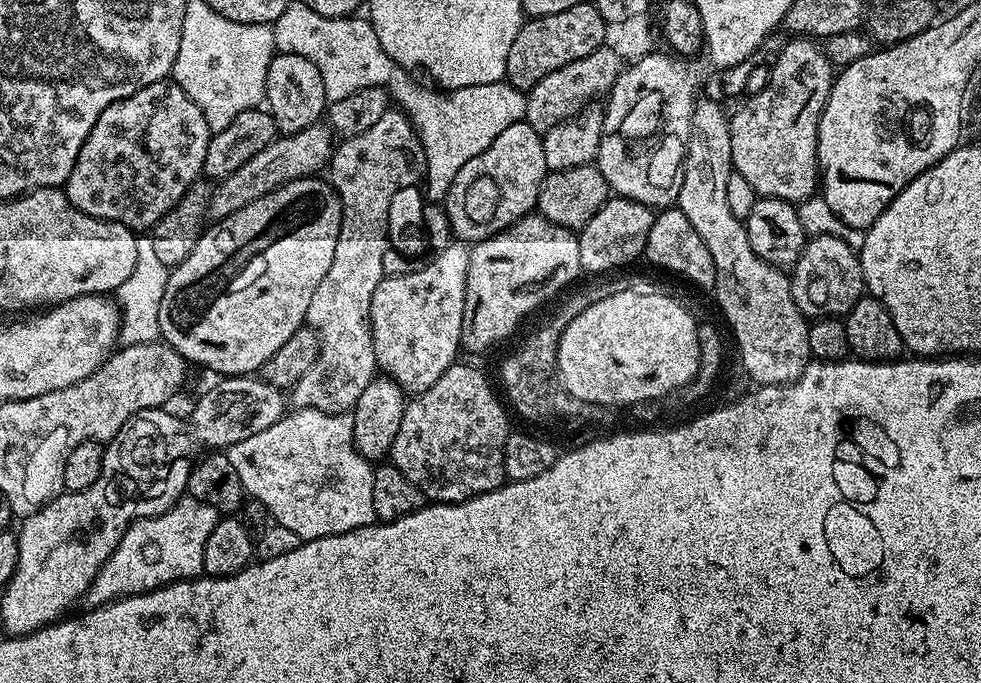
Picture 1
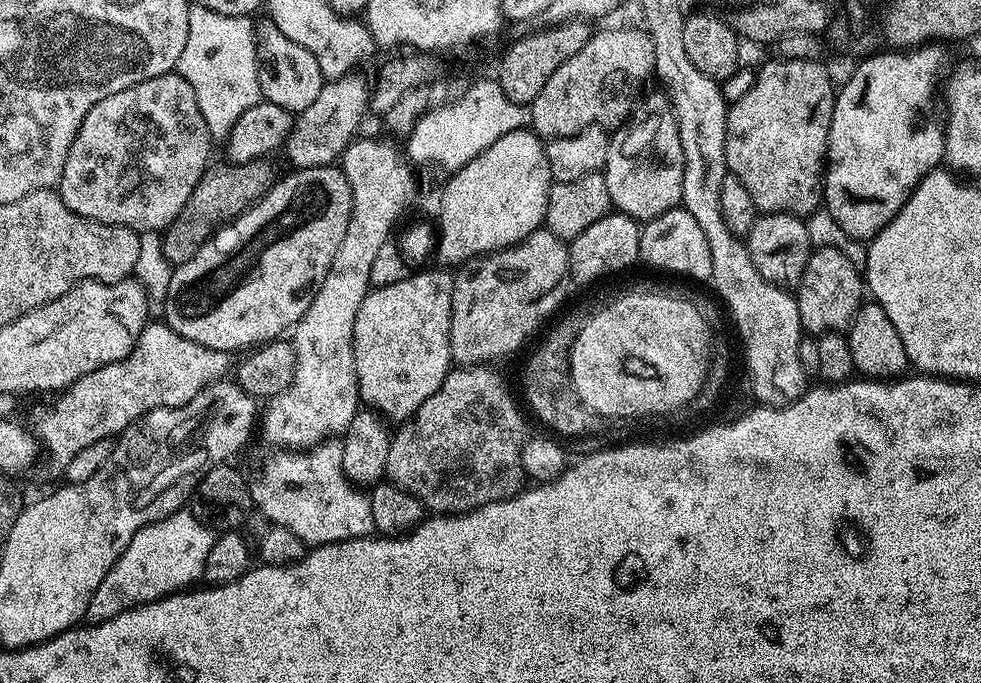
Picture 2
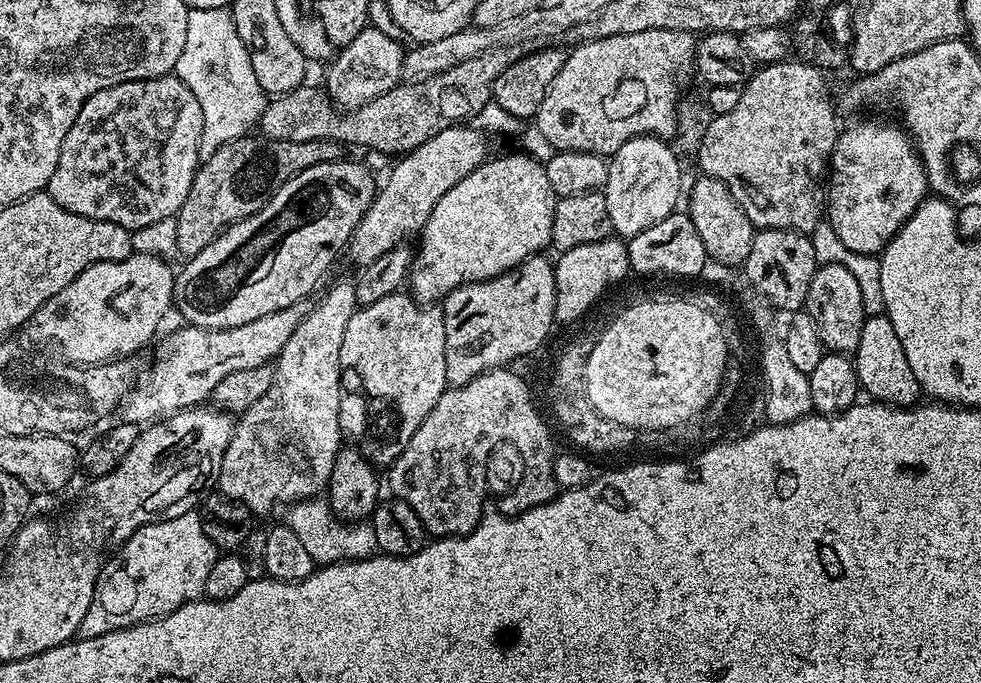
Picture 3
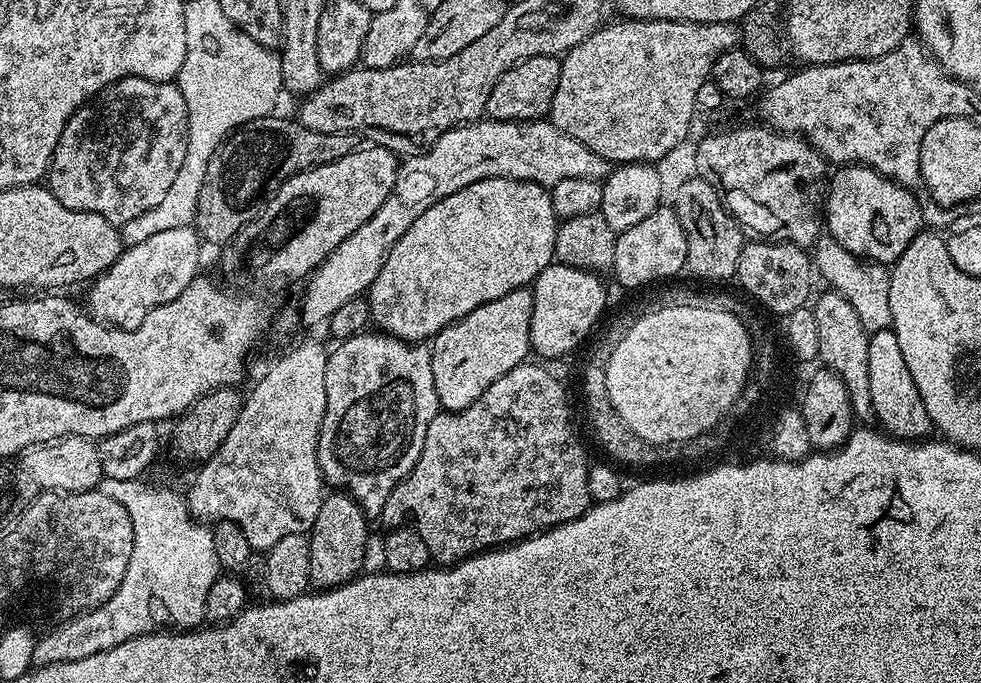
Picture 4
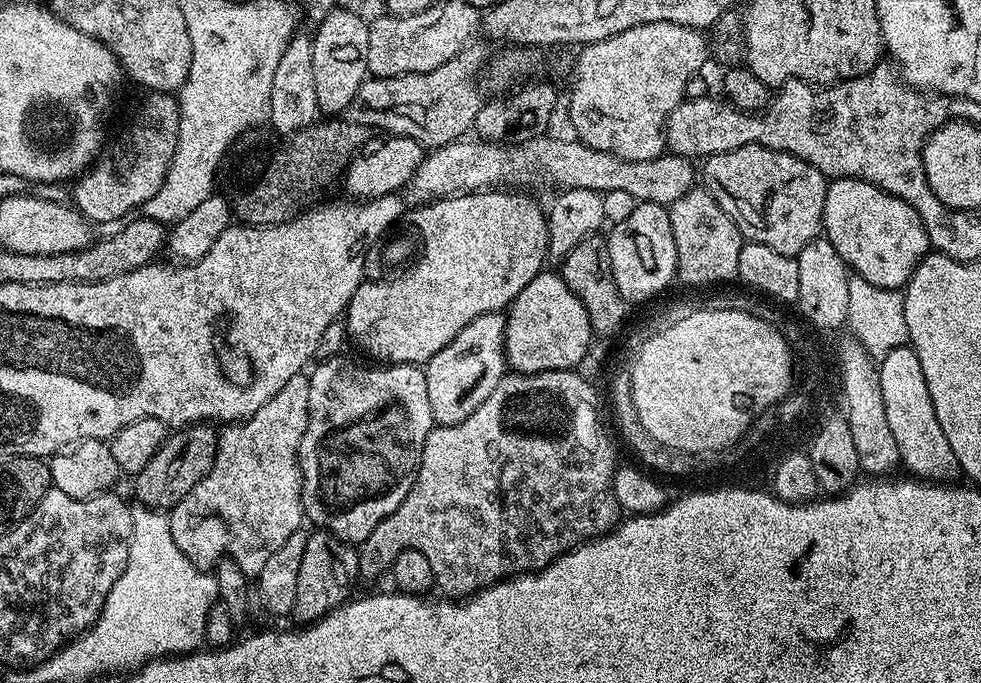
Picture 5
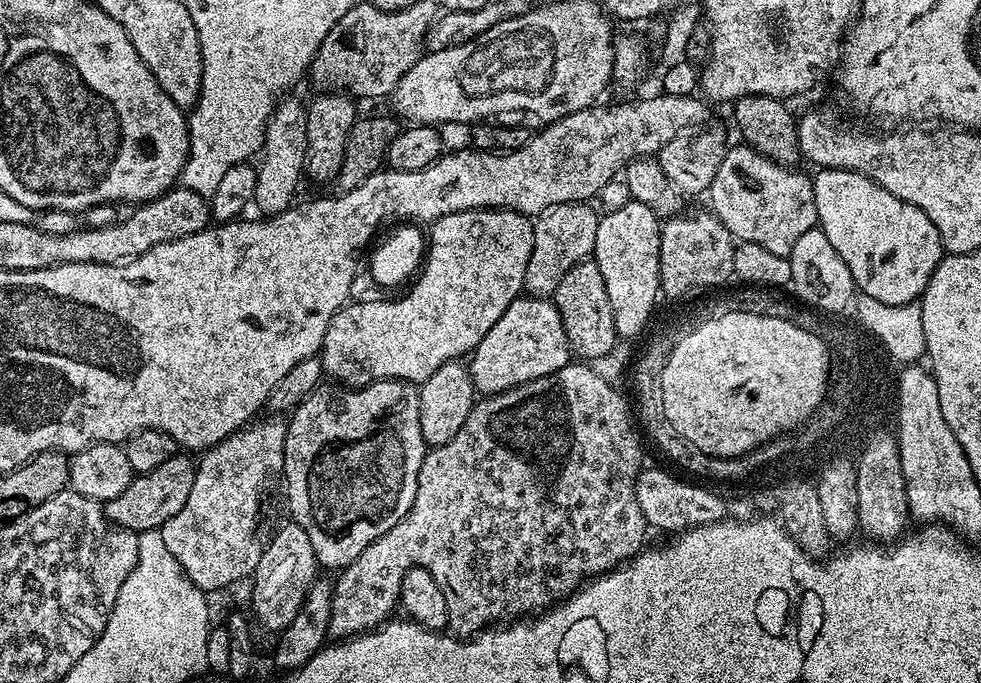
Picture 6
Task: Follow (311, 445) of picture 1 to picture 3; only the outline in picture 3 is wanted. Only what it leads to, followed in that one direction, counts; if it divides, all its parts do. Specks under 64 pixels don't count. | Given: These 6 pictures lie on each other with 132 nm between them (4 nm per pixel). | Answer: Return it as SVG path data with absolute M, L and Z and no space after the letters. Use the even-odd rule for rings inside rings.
M313 498L311 500L298 500L287 505L283 523L294 530L294 535L301 540L307 550L313 565L338 564L345 560L369 560L377 555L374 526L370 522L345 522L339 520L332 513L327 499Z

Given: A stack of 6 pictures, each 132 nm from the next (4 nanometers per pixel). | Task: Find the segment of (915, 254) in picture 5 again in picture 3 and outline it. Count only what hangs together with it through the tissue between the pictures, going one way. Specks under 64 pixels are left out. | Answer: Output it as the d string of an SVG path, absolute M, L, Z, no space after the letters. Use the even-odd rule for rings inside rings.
M860 120L837 135L830 161L830 179L826 184L826 220L834 226L834 234L842 238L842 246L850 246L850 250L858 250L858 254L871 256L883 252L929 192L924 163L903 127L895 128L880 120Z

